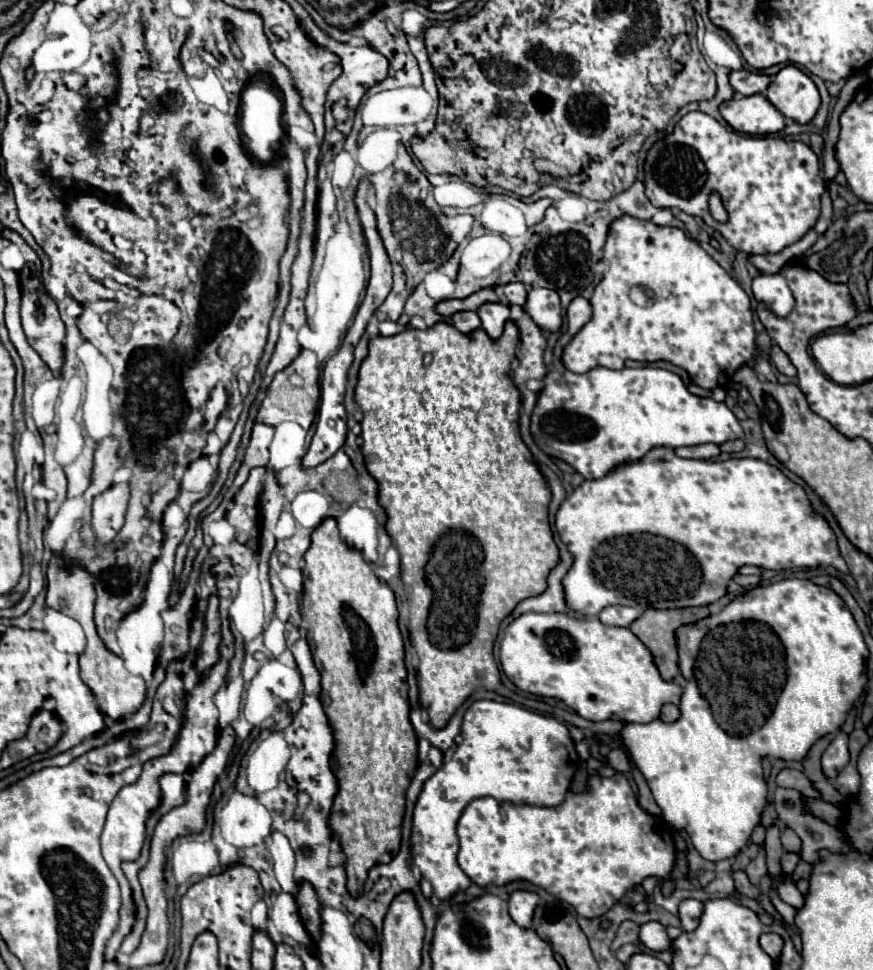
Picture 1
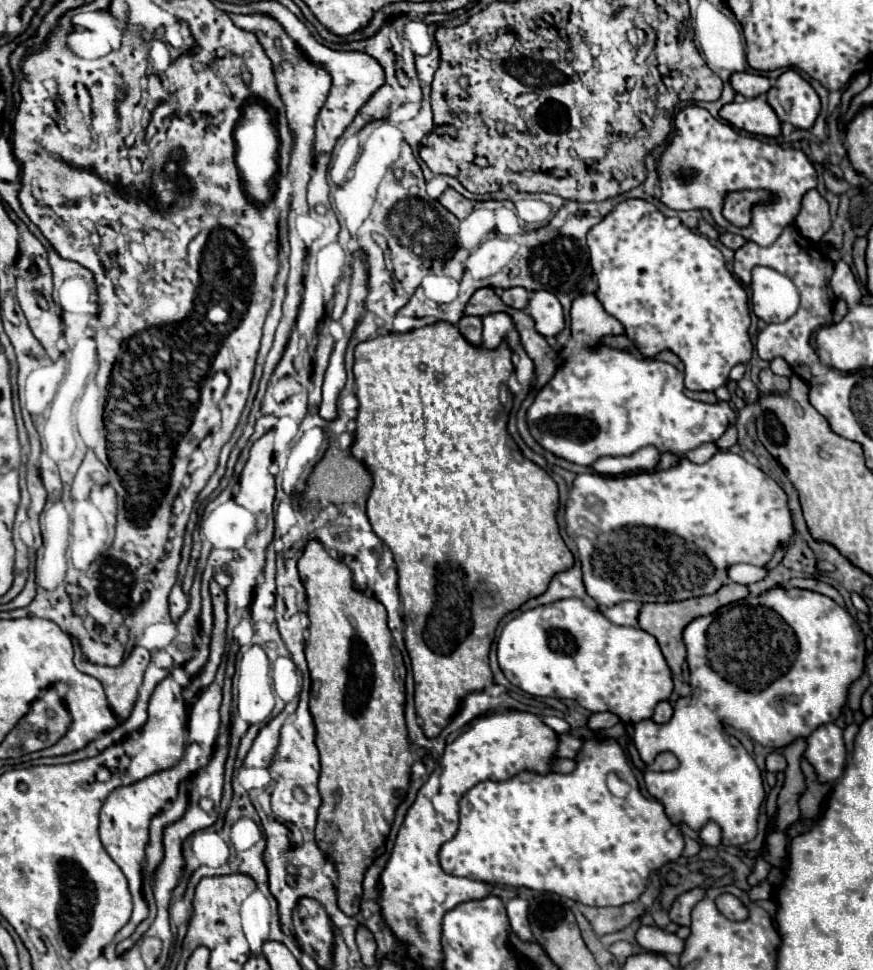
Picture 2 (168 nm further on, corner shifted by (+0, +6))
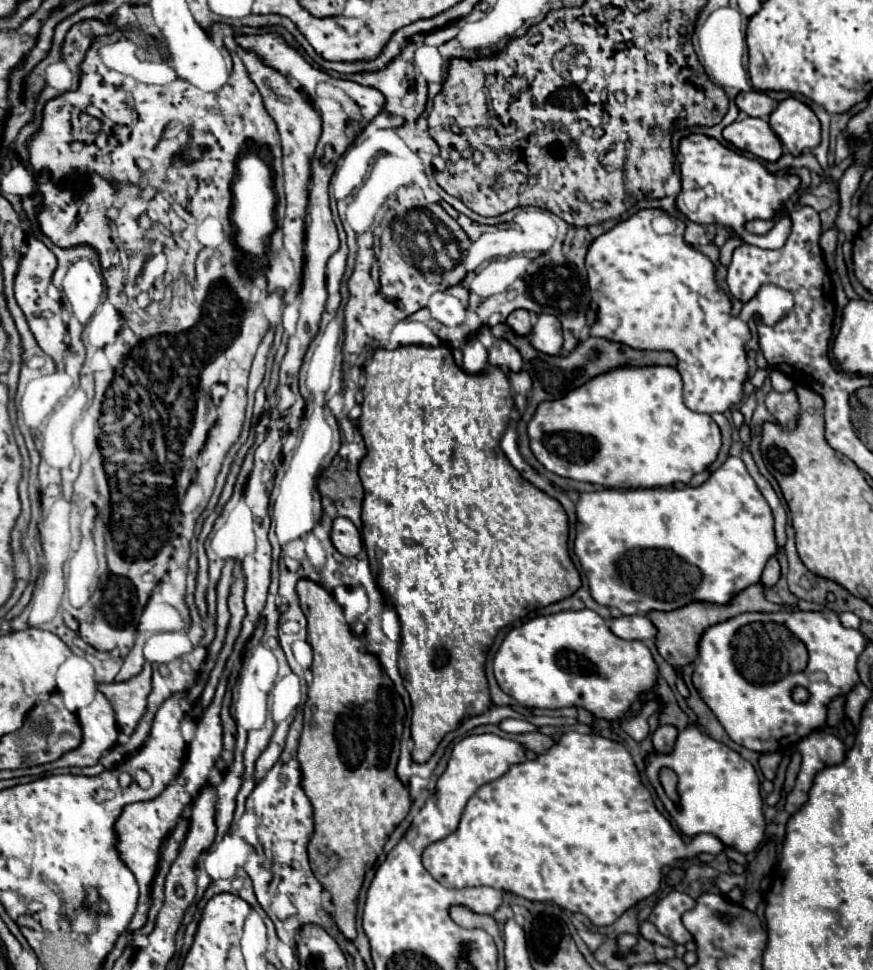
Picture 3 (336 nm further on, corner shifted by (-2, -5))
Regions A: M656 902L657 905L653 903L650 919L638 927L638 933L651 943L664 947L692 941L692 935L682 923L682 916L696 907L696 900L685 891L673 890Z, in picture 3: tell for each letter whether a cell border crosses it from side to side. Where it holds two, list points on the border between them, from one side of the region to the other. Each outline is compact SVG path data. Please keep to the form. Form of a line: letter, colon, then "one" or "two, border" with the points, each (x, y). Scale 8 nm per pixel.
A: two, border (650, 918), (651, 923), (673, 944)

